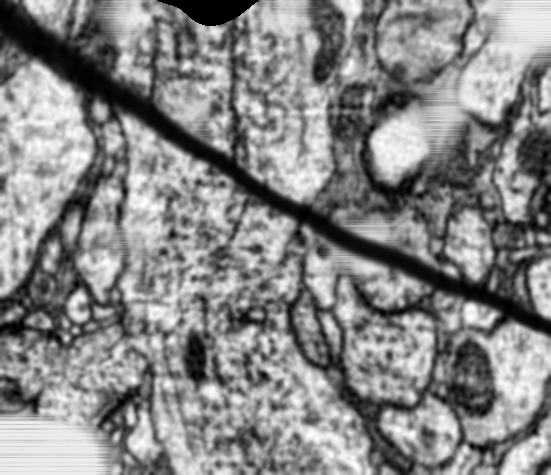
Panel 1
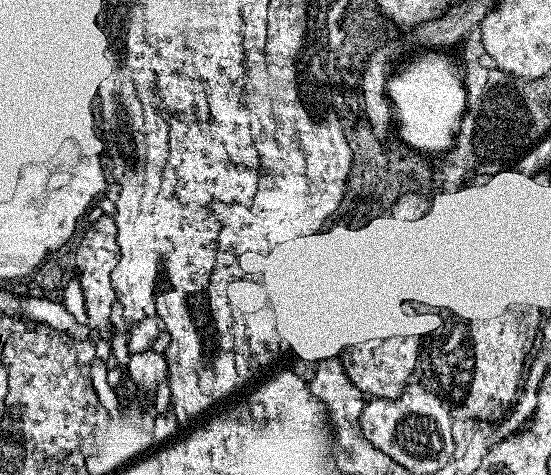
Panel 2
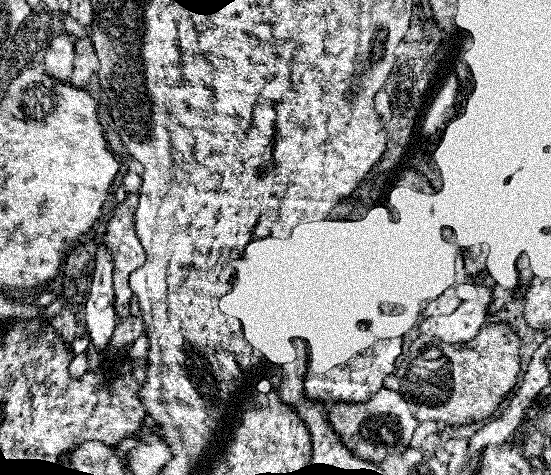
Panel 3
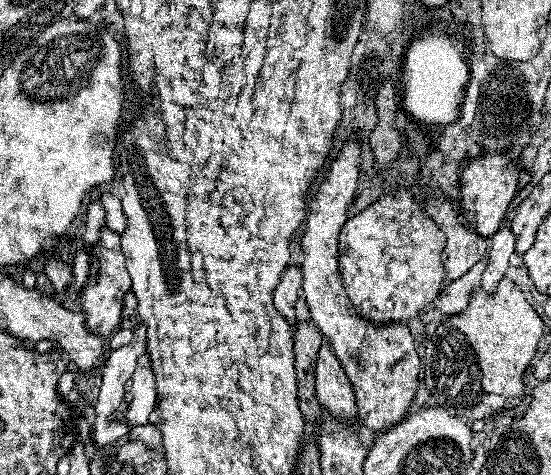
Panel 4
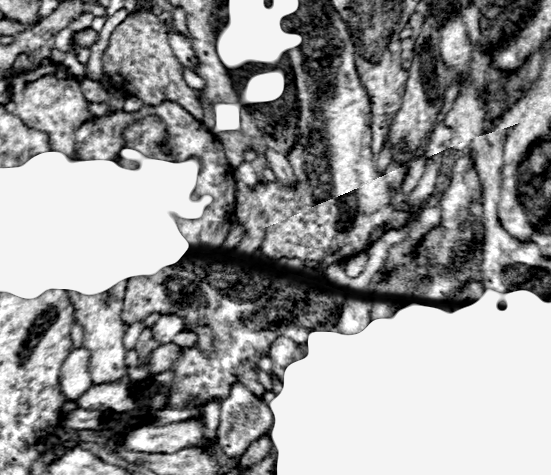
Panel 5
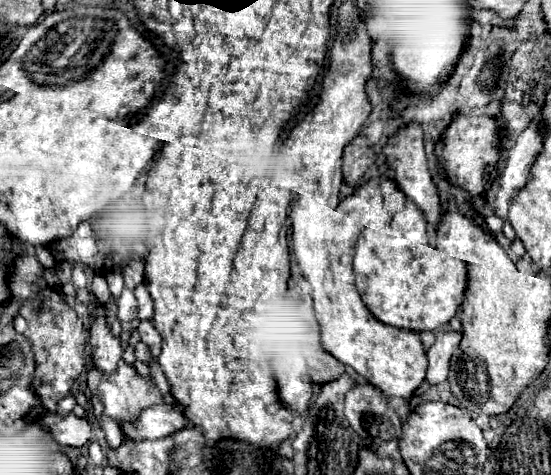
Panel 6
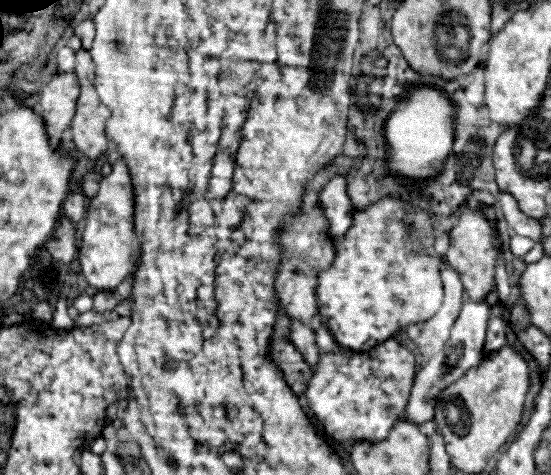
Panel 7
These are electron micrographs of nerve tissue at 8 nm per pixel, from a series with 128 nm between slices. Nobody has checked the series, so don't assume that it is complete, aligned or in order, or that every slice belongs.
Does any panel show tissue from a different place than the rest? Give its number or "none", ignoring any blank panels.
5

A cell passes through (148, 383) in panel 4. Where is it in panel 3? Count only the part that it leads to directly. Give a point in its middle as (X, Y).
(148, 459)

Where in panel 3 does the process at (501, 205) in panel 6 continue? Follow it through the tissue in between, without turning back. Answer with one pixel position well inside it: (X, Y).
(460, 329)

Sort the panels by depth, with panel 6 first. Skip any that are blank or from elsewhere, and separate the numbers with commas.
6, 4, 2, 3, 1, 7

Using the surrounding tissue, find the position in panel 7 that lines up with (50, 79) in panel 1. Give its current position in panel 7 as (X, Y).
(46, 106)

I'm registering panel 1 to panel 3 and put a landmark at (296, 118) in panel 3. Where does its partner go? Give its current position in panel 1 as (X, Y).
(258, 146)

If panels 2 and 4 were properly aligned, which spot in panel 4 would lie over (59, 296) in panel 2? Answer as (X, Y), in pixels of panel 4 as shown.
(69, 295)

